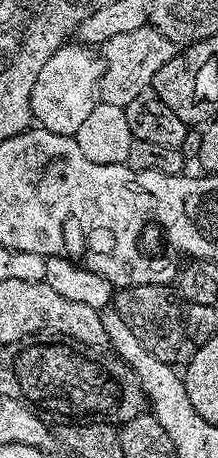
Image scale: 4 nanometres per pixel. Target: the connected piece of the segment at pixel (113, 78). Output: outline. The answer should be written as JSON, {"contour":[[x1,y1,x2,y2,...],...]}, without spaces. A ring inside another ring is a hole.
{"contour":[[145,24,137,31,125,31,125,35,113,35,113,39,103,42,101,60,103,62,103,78,99,80,98,100,104,105,121,105,126,107,137,99,137,95,151,89,153,79,169,59,177,52,175,42,152,25]]}

